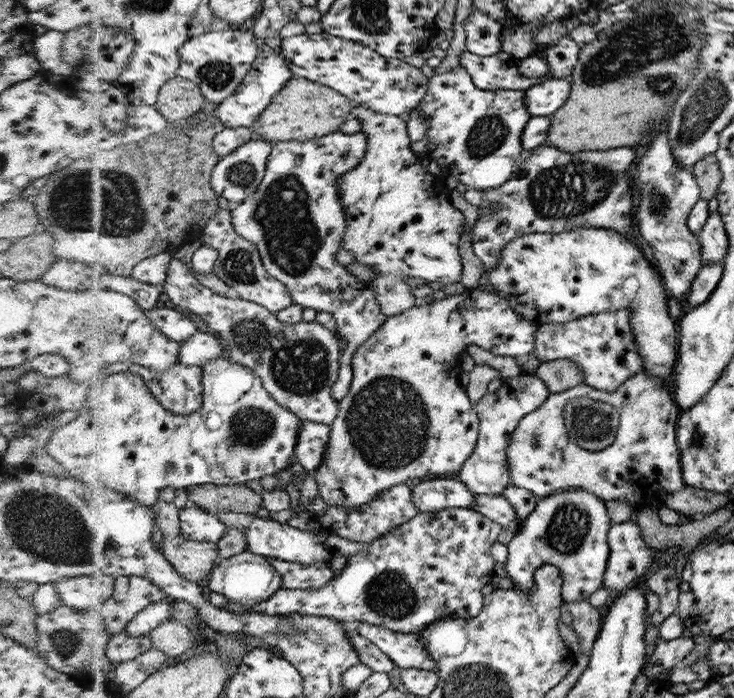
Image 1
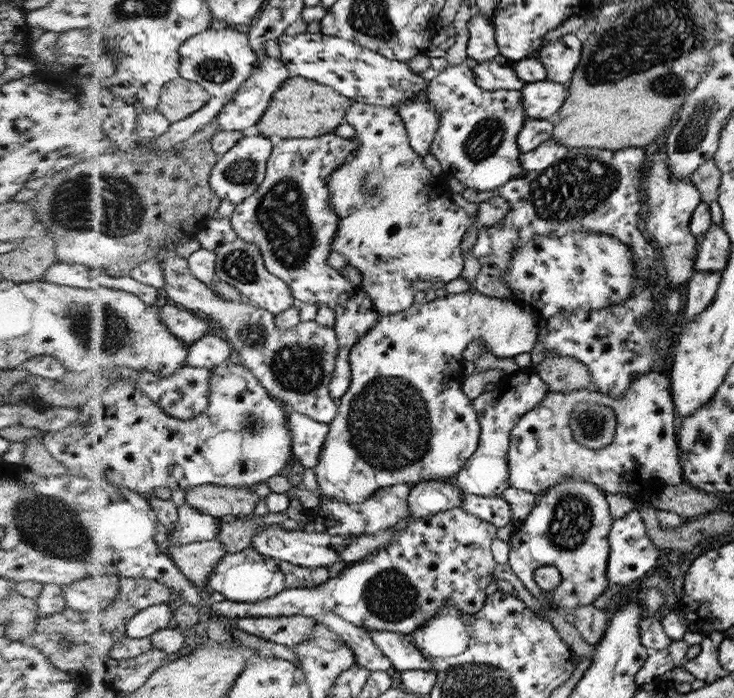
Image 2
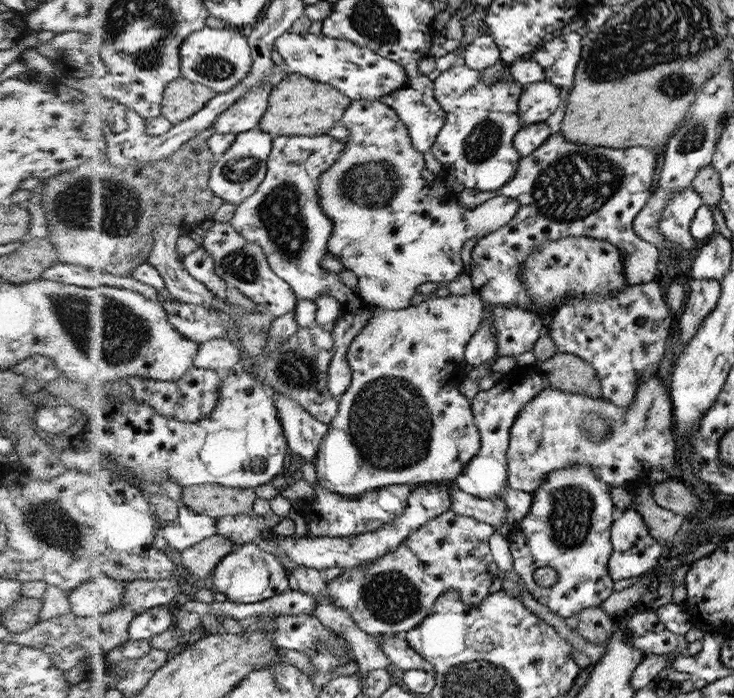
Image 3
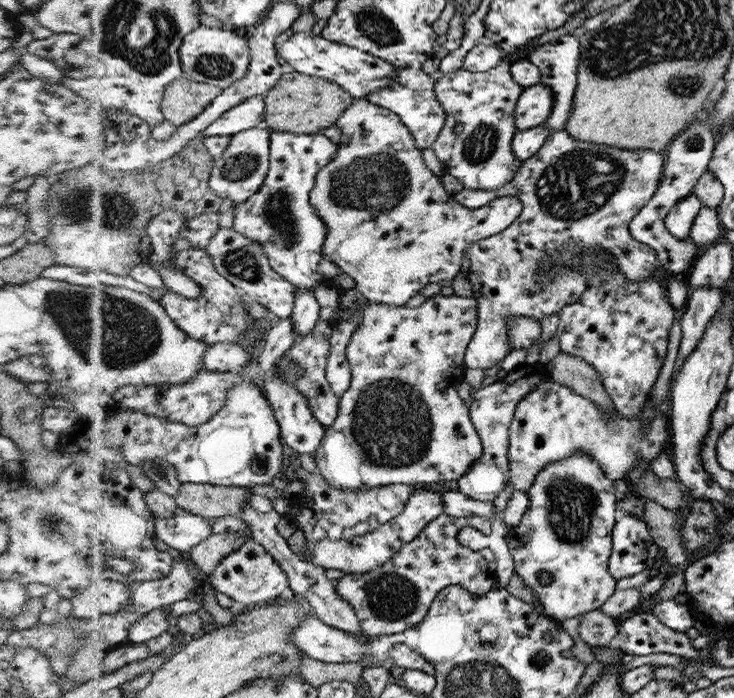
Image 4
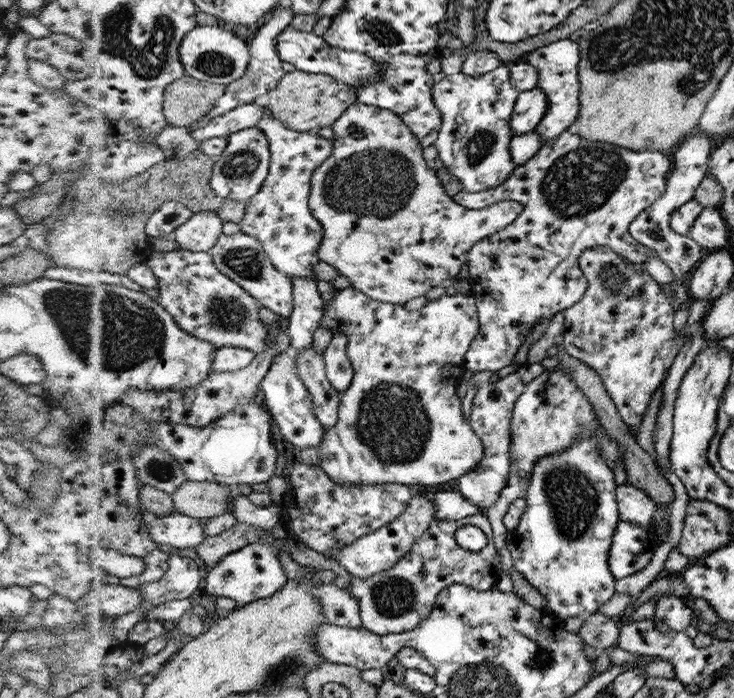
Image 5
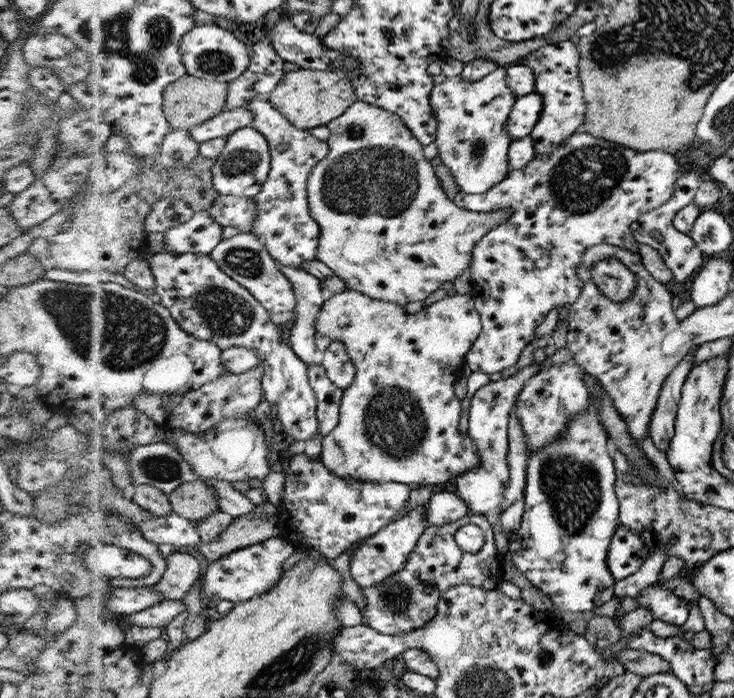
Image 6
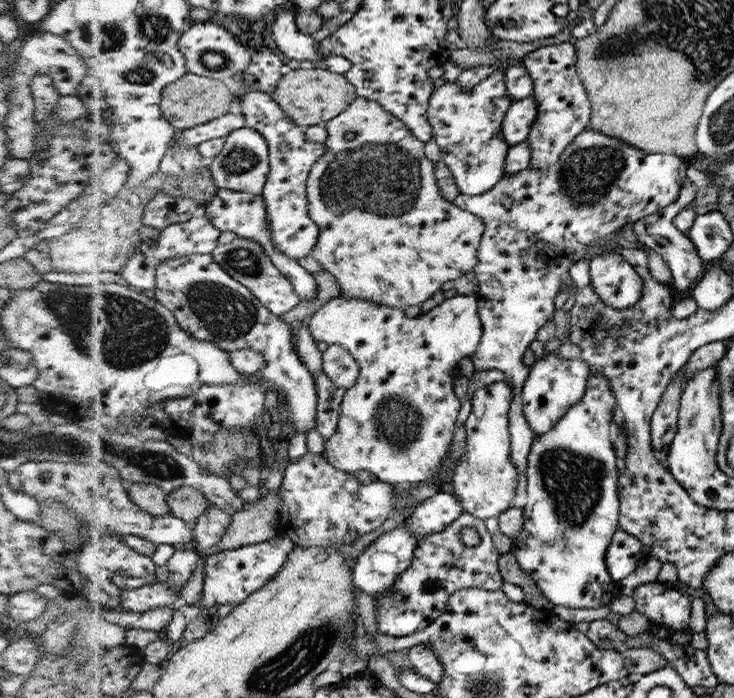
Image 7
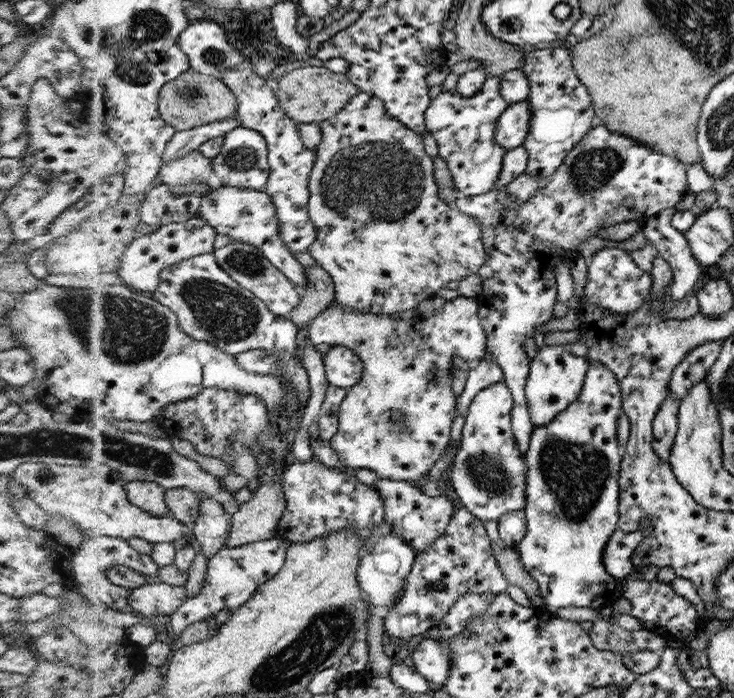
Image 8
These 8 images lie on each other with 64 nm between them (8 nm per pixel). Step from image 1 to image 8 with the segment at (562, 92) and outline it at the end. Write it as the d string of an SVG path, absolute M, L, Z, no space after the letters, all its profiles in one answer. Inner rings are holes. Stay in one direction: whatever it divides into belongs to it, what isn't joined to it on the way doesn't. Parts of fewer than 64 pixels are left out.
M526 100L509 104L498 122L497 139L499 144L508 151L522 147L530 134L530 122L533 114L531 104Z

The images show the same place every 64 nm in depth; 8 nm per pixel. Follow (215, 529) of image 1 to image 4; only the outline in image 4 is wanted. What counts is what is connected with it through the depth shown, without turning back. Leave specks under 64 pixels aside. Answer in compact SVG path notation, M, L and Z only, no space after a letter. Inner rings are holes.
M179 507L171 519L156 517L156 538L180 552L187 552L215 533L213 519Z

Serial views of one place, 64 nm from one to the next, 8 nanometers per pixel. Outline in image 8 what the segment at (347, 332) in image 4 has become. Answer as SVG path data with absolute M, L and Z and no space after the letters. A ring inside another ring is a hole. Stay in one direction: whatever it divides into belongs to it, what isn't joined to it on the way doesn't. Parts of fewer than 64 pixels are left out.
M336 345L326 354L325 364L331 385L350 388L363 377L363 362L351 349Z

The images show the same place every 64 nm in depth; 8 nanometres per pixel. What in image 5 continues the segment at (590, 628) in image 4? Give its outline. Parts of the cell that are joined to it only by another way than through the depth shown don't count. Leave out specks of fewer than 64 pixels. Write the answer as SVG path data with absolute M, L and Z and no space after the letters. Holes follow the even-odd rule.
M599 613L589 614L585 616L585 619L586 622L582 624L579 632L584 643L594 646L598 651L617 644L620 621Z

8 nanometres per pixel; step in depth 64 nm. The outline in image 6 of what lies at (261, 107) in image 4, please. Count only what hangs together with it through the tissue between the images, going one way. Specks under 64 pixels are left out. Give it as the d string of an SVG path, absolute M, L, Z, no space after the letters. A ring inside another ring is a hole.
M248 106L224 111L222 114L195 126L190 130L191 136L201 144L215 139L230 137L231 134L242 130L242 128L252 127L256 115Z

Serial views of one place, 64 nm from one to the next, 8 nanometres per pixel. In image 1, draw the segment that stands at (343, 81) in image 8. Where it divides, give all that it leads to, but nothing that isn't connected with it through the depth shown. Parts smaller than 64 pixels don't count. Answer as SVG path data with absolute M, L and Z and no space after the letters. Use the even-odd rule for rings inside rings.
M296 76L288 86L275 95L273 103L256 121L255 140L266 140L272 144L298 140L305 142L319 140L340 131L354 110L354 102L339 90L320 84L308 78Z

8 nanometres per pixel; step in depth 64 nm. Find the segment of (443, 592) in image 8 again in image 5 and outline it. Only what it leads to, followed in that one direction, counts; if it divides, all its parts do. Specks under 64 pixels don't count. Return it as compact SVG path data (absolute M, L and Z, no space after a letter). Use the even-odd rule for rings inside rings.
M485 514L466 516L460 520L434 519L424 534L416 539L408 552L390 569L360 579L351 575L350 585L345 589L360 606L361 626L378 635L411 631L418 627L434 610L440 591L451 585L464 584L480 592L490 591L498 582L498 558L492 544L492 530ZM466 525L478 526L488 537L488 546L480 552L470 552L458 546L454 534Z

